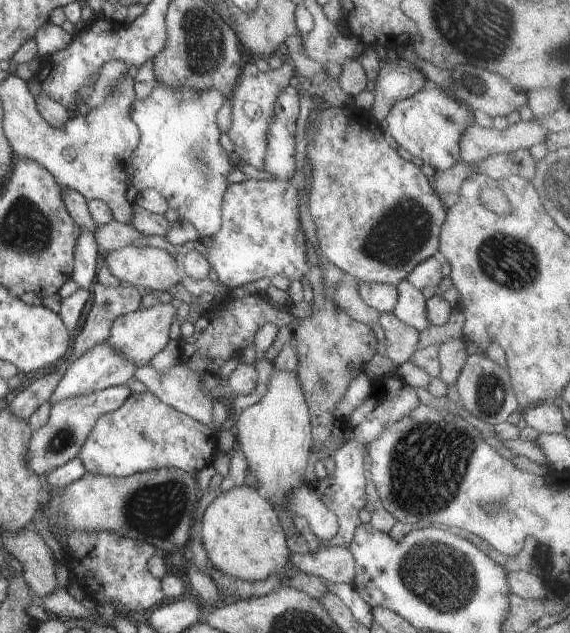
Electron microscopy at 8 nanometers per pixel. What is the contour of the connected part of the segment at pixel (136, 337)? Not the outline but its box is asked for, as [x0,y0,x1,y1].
[106,301,176,368]

